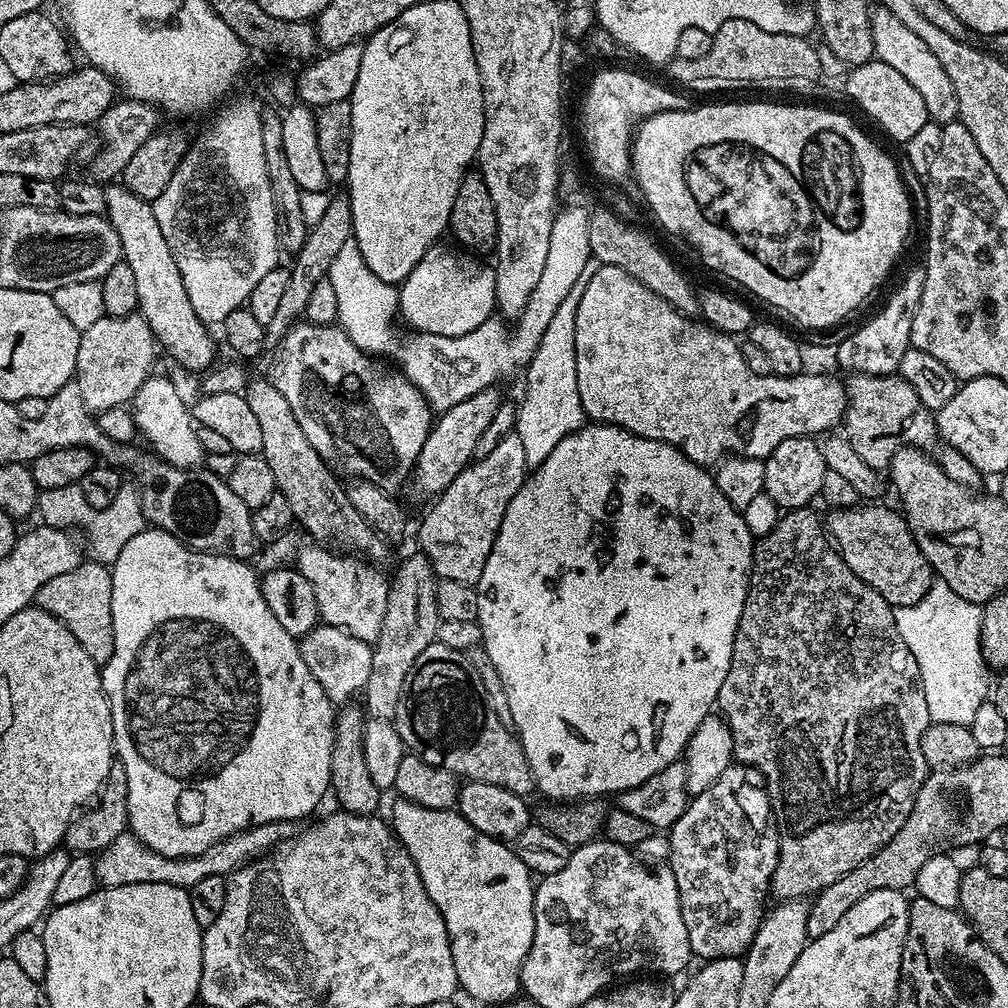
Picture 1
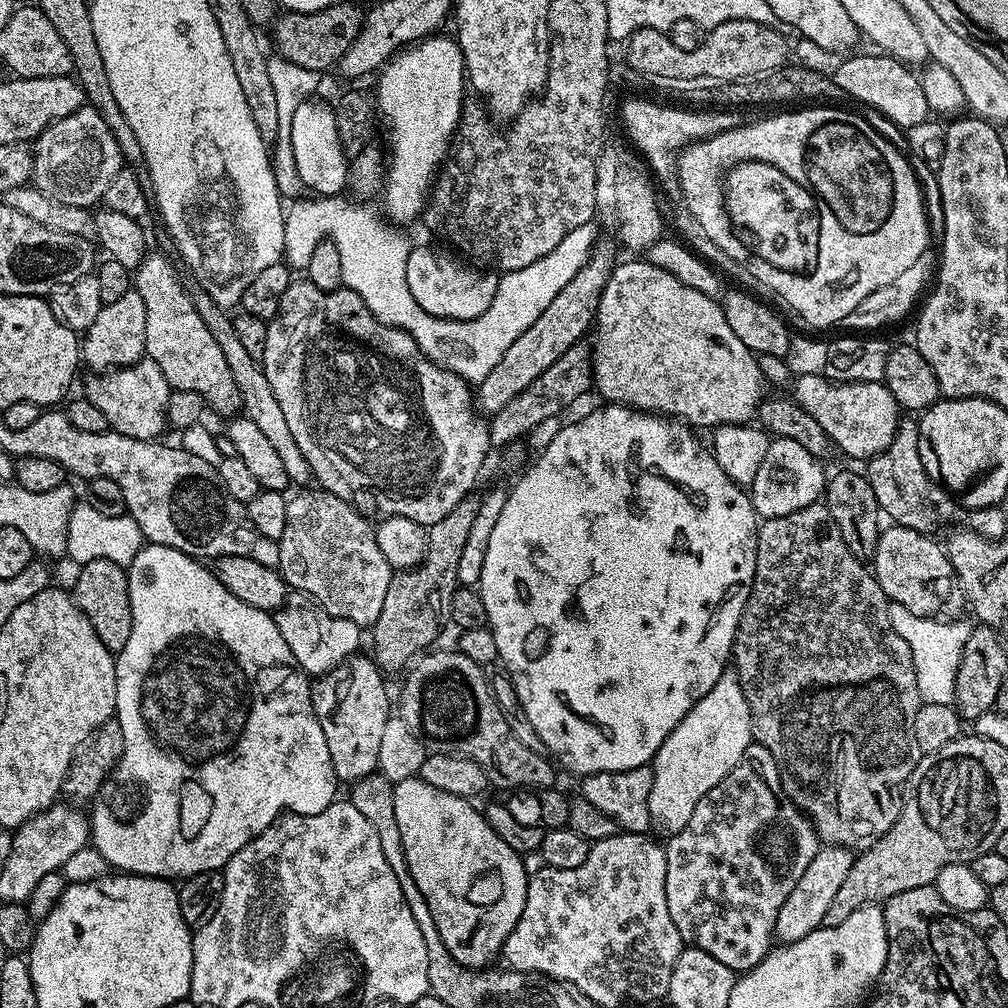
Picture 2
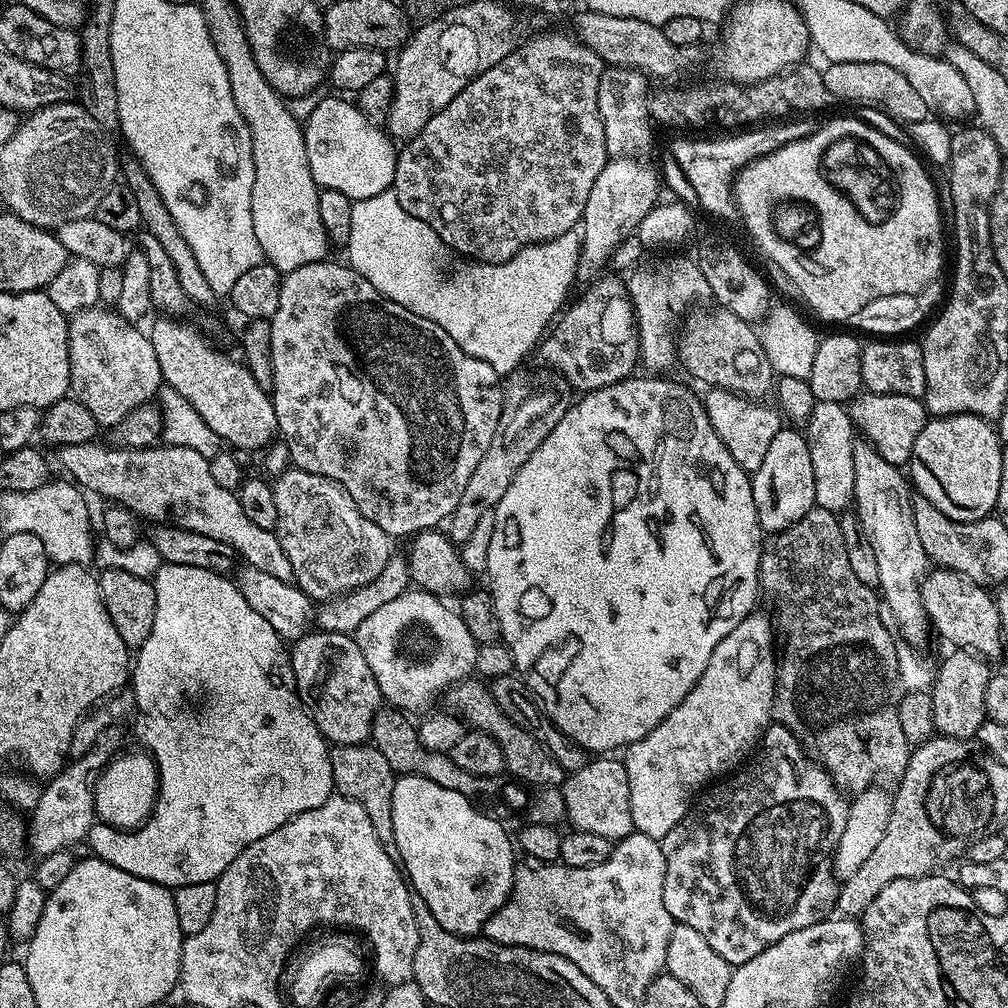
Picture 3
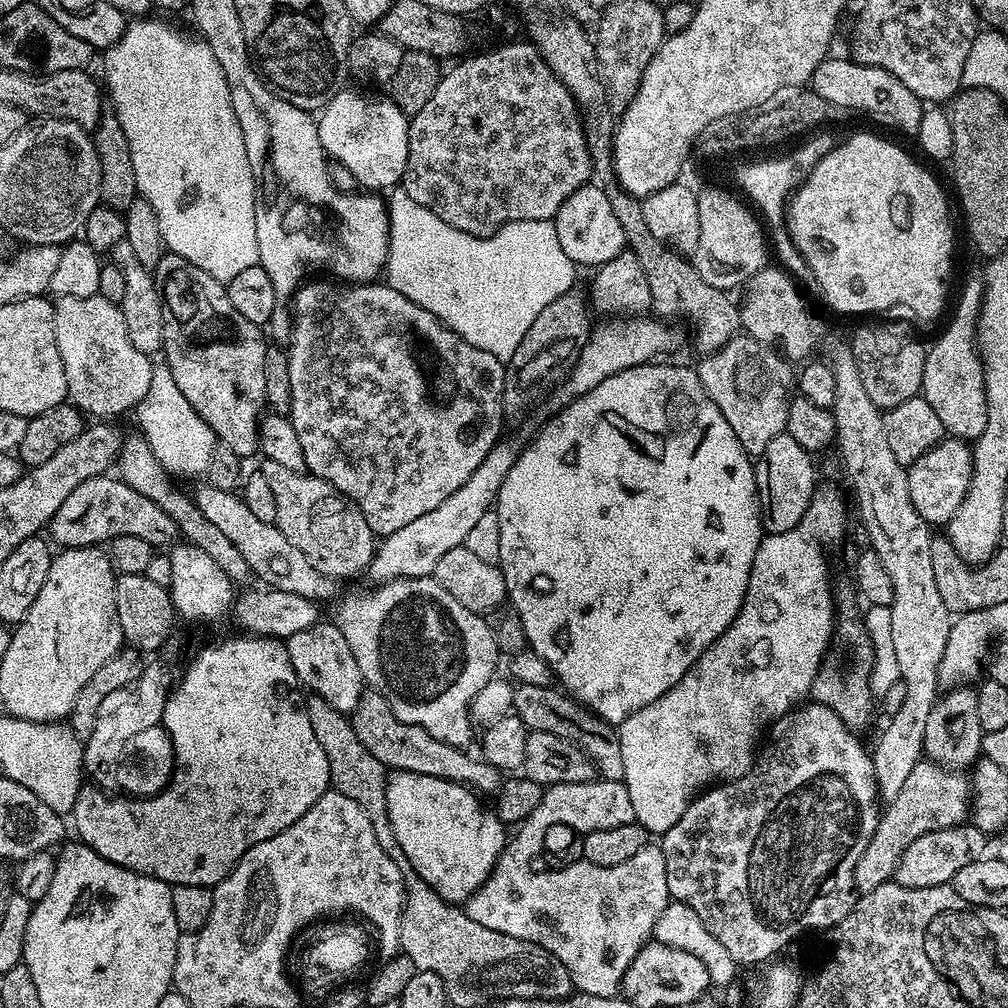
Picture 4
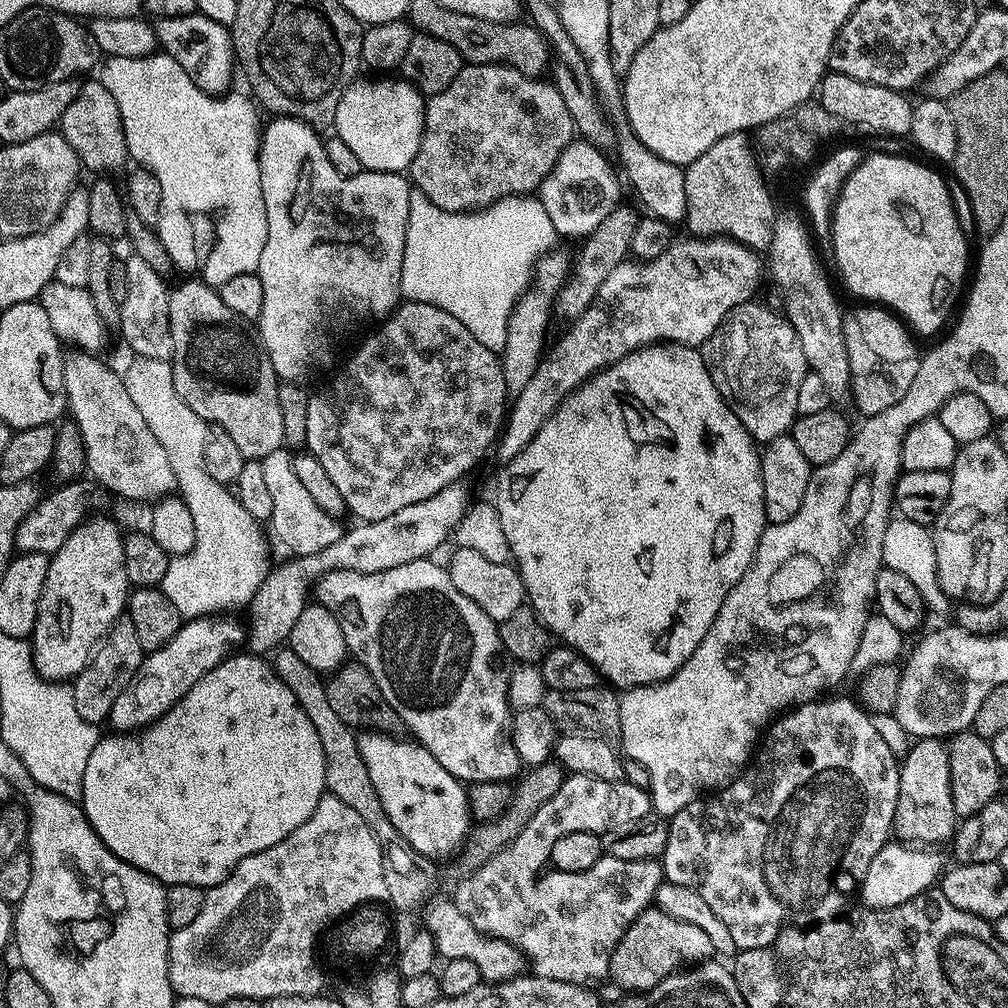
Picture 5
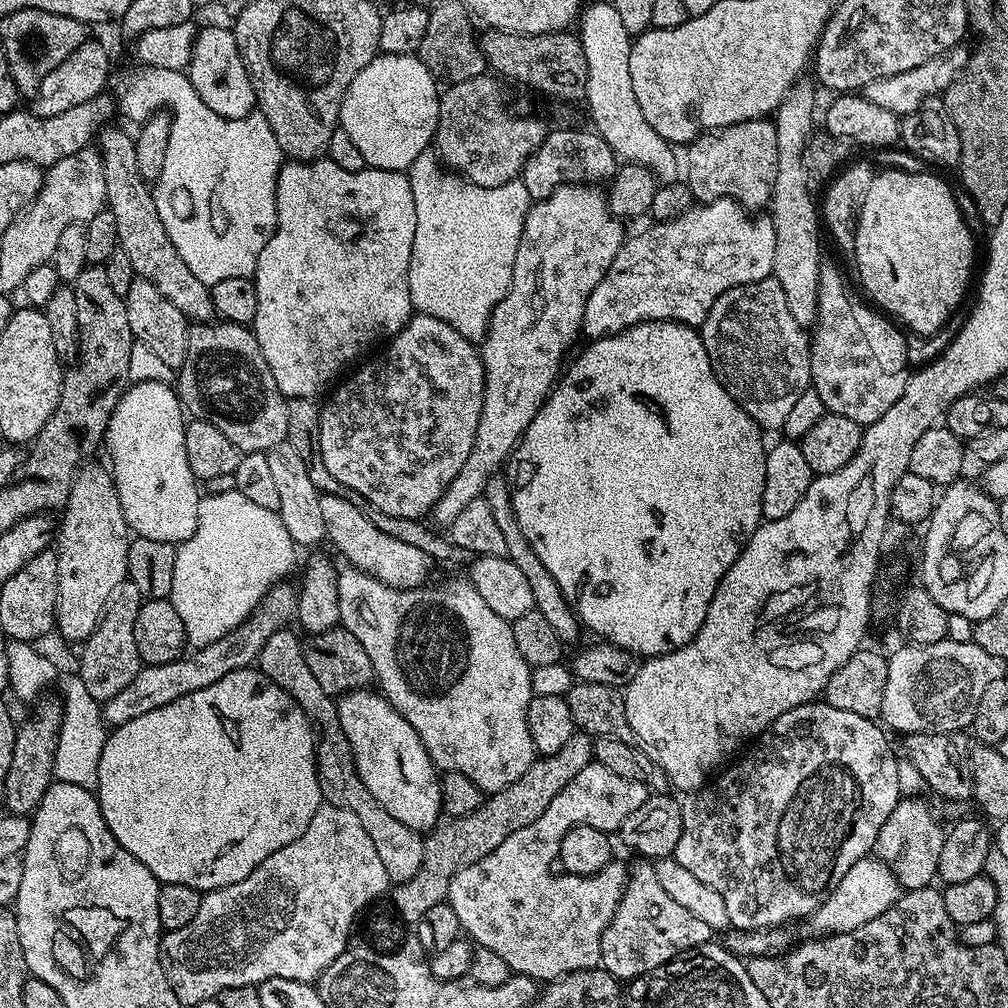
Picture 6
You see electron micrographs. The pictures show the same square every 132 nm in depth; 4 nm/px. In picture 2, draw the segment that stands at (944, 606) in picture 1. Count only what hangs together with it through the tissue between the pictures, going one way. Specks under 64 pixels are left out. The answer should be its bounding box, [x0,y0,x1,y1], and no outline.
[888,603,973,704]

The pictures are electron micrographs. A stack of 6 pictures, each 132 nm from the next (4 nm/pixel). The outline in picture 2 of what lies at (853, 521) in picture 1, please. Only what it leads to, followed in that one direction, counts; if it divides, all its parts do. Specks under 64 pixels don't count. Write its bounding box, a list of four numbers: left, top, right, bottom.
[870,524,958,617]

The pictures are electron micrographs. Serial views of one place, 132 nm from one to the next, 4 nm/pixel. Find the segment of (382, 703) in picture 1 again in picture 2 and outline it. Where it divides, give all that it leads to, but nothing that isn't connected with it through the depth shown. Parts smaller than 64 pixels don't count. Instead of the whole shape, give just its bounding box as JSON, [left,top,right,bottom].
[371,498,477,674]

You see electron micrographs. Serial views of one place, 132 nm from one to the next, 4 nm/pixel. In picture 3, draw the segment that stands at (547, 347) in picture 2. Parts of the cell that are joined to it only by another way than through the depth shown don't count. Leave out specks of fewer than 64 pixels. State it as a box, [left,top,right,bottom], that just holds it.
[576,156,661,285]

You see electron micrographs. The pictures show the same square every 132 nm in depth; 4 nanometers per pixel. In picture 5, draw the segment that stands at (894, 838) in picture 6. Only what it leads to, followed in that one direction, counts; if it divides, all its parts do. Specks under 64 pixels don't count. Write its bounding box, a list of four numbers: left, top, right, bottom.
[892,739,958,846]

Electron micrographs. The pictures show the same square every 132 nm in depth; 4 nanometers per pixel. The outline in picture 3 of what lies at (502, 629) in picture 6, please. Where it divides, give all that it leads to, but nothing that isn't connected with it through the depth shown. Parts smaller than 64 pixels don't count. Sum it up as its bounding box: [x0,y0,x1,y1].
[59,442,476,713]

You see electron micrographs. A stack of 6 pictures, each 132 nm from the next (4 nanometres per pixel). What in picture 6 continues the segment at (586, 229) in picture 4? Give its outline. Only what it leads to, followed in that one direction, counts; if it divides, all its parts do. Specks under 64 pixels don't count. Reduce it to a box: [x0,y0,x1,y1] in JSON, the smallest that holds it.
[522,128,618,201]

